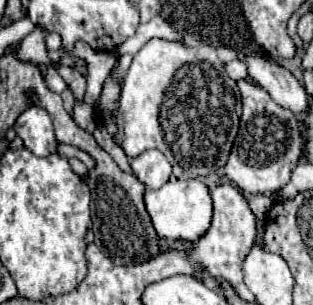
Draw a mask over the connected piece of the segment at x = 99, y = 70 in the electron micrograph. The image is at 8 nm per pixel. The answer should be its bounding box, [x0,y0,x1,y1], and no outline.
[71,41,116,105]

